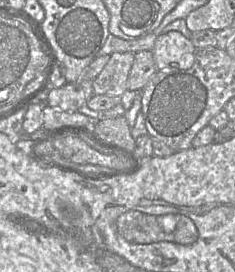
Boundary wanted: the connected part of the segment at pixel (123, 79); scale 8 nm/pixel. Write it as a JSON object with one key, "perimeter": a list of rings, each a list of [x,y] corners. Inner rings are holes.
{"perimeter":[[[133,52],[111,54],[103,70],[93,80],[94,94],[121,97],[128,90],[127,81],[134,56]]]}

